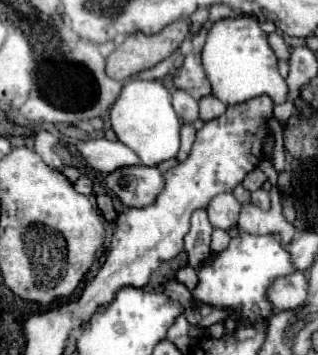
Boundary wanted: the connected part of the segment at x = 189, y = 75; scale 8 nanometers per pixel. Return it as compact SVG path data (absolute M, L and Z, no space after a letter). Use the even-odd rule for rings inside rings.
M201 26L195 34L189 34L189 38L193 42L193 52L185 56L183 66L175 72L173 86L177 90L189 92L195 100L201 100L203 96L211 94L211 84L205 78L203 64L201 64L201 50L203 50L203 44L207 38L207 26Z

